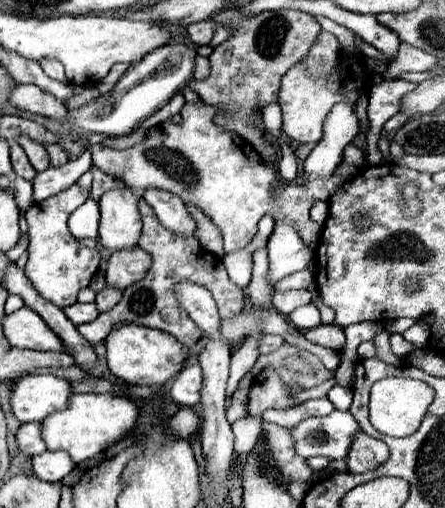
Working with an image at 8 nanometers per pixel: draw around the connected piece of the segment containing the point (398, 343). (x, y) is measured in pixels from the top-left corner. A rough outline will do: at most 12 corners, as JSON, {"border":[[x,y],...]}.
{"border":[[399,333],[391,335],[391,351],[399,359],[417,351]]}

